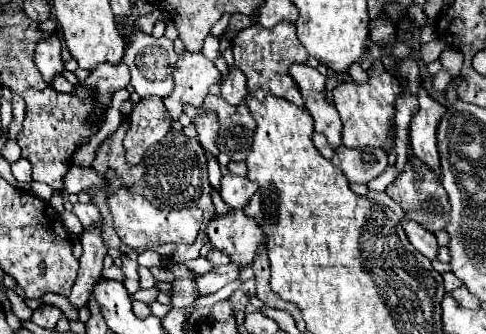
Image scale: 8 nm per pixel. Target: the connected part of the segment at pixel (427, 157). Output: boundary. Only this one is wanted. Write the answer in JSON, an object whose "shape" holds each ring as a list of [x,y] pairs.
{"shape":[[[424,89],[418,93],[420,109],[410,121],[410,137],[412,137],[412,151],[422,163],[426,163],[438,177],[440,177],[440,157],[436,147],[436,131],[442,115],[446,109],[434,101]]]}

